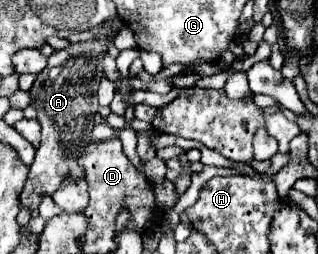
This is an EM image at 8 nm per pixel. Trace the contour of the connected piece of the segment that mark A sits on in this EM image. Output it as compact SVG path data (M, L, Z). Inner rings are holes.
M112 21L104 23L96 35L98 41L74 43L64 51L56 51L48 57L46 69L36 77L30 97L32 107L38 113L38 121L42 125L42 143L36 149L36 157L30 165L30 173L20 195L20 201L30 211L38 209L42 199L52 197L56 189L64 183L66 177L80 179L84 177L84 169L80 169L80 157L86 153L86 147L92 141L94 115L98 113L98 81L102 79L102 53L106 53L106 41L112 35Z

